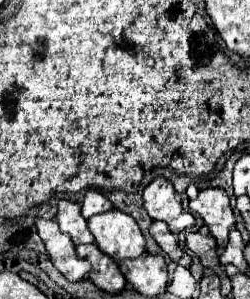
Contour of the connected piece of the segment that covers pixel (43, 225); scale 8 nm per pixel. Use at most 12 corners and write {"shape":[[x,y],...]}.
{"shape":[[35,220],[55,268],[79,282],[89,274],[89,262],[77,258],[69,234],[55,220]]}

